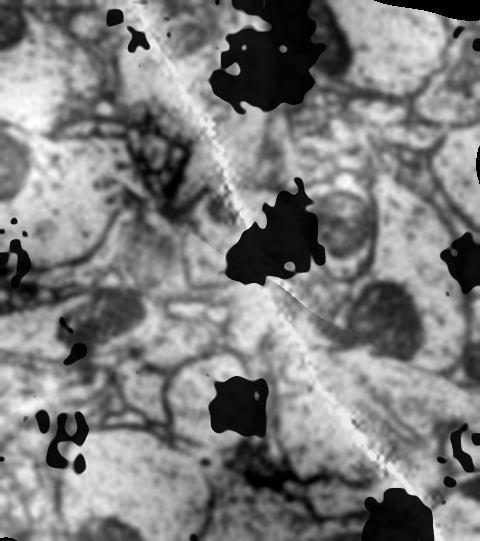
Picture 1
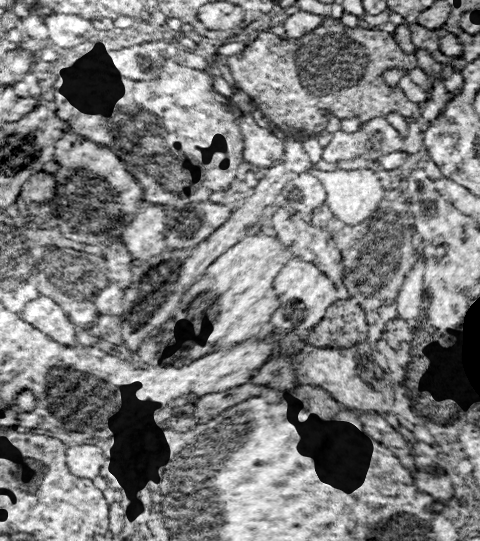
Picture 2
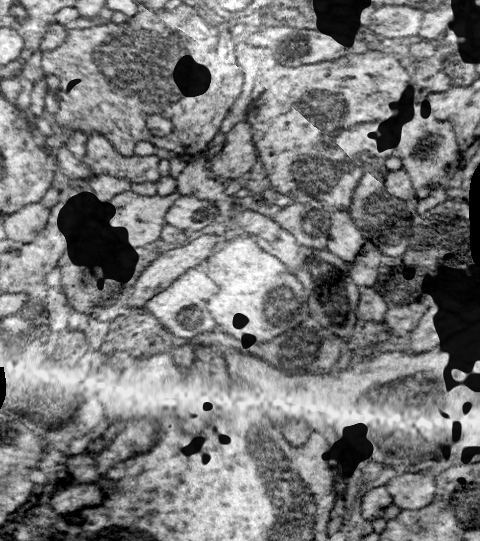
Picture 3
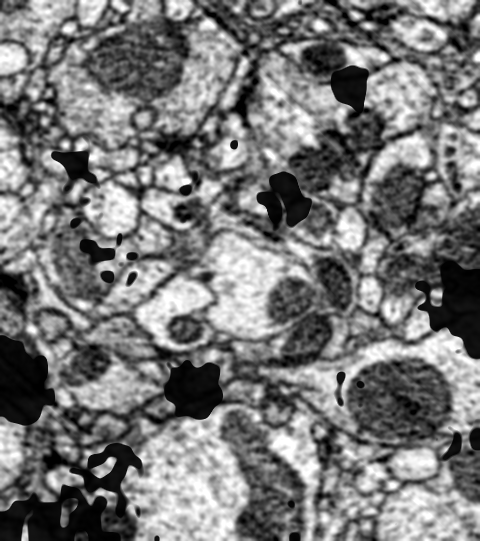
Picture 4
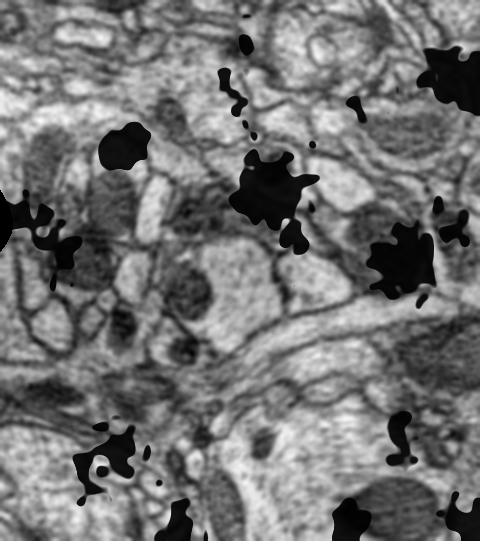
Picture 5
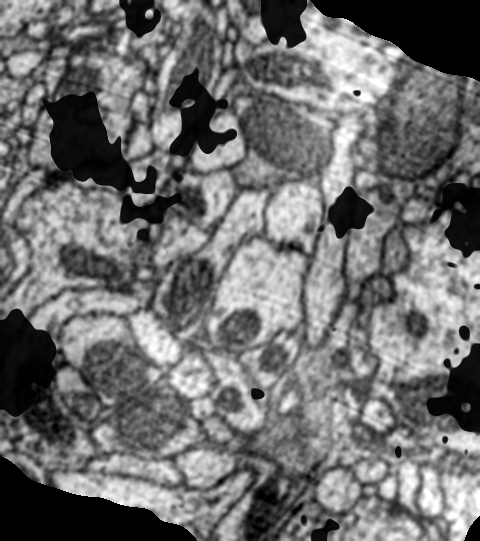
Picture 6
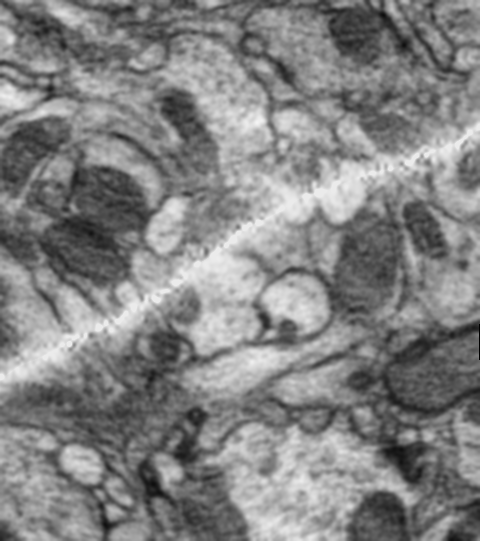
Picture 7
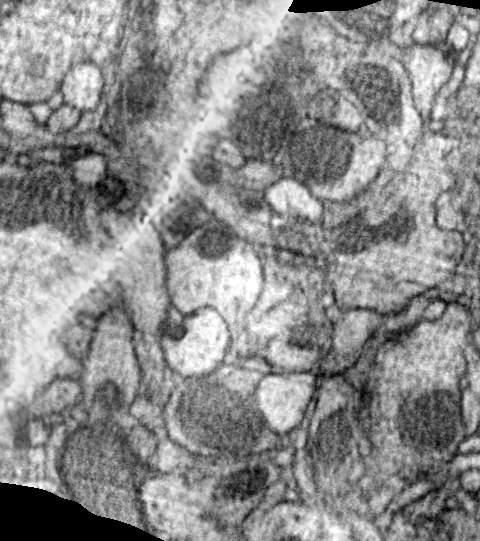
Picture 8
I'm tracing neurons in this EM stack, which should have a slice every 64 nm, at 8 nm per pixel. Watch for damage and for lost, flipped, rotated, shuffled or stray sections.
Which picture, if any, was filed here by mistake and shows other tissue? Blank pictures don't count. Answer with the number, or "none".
1

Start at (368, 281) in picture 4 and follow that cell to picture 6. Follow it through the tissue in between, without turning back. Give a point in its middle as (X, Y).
(203, 408)

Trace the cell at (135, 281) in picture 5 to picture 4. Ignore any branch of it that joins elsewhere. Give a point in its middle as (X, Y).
(376, 246)

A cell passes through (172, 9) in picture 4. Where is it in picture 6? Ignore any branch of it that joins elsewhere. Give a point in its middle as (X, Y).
(56, 69)

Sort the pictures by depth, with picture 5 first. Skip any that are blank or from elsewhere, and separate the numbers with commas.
5, 6, 7, 8, 2, 3, 4

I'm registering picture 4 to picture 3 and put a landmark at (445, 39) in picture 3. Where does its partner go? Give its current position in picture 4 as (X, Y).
(471, 54)

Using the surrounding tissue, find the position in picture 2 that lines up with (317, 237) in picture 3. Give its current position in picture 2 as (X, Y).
(176, 240)

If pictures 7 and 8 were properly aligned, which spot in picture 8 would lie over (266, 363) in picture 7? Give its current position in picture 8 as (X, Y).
(149, 311)

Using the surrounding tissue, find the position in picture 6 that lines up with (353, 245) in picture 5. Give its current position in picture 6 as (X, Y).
(272, 159)

